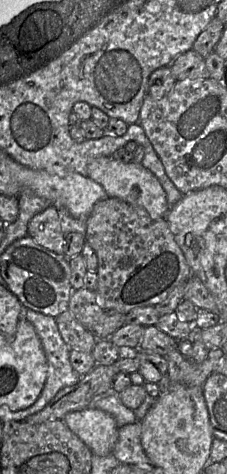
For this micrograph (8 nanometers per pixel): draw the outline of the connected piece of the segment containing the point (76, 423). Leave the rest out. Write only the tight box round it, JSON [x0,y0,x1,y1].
[63,408,119,456]

